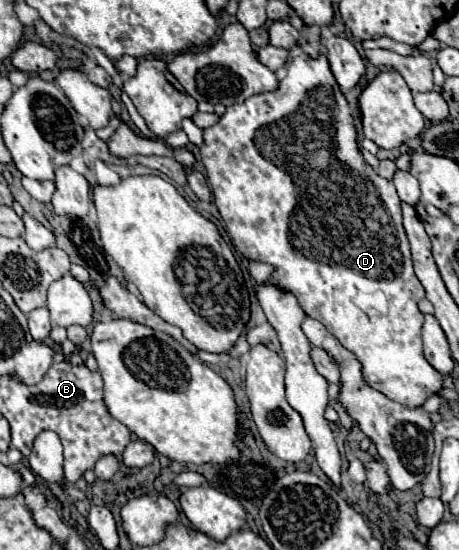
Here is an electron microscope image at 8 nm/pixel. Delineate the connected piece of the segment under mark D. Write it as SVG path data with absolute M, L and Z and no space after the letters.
M324 46L320 48L318 56L314 56L314 58L310 54L298 54L296 58L292 58L292 62L288 64L288 74L280 82L280 88L276 92L256 94L256 96L250 96L242 104L228 106L224 116L220 116L218 124L204 130L204 142L200 146L200 156L202 156L202 164L206 168L210 188L212 188L214 204L220 210L220 216L226 224L226 230L230 234L234 248L246 260L268 262L274 266L274 272L268 278L270 284L292 292L296 296L300 308L308 316L312 316L314 320L320 320L328 328L328 332L332 332L340 340L340 344L356 356L356 360L360 362L362 372L364 372L364 382L368 386L372 386L374 390L386 394L390 400L404 404L408 408L422 406L424 400L432 392L438 394L442 390L442 374L436 368L432 368L422 354L420 328L424 322L424 314L418 310L418 302L424 298L424 288L414 274L410 244L408 244L408 238L406 238L406 232L402 226L400 198L396 196L394 184L390 180L378 176L376 170L370 164L366 164L366 160L362 158L362 152L358 146L358 128L356 128L352 108L350 108L348 100L344 98L332 70L330 70Z

